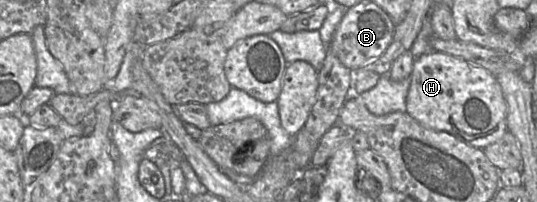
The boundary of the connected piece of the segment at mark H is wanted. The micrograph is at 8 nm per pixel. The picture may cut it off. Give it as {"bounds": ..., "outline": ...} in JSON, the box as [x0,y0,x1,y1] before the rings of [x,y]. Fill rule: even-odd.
{"bounds":[406,51,507,149],"outline":[[[439,51],[416,56],[410,73],[406,112],[433,130],[445,131],[466,144],[484,149],[507,132],[507,105],[494,74]]]}

